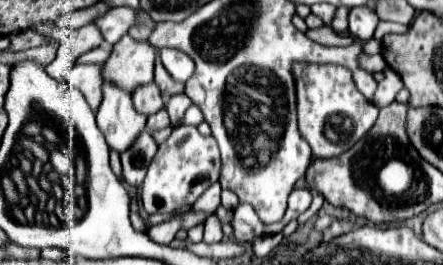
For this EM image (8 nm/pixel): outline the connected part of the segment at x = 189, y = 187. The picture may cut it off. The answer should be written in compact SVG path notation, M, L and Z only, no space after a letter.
M179 125L167 141L159 145L157 155L149 163L147 177L141 185L141 203L151 213L171 213L181 205L193 205L197 197L219 179L219 149L213 137L203 137L193 125Z

